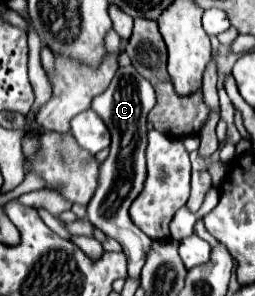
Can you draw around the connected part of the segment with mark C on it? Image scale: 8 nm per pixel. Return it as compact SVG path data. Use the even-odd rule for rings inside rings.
M132 64L118 68L110 86L92 102L92 110L100 114L112 134L112 146L110 156L100 166L100 186L98 194L90 200L88 220L106 236L122 244L124 254L128 256L128 276L140 276L152 244L152 240L130 220L128 208L142 192L142 184L146 180L146 116L154 104L156 94L152 84L142 78Z

